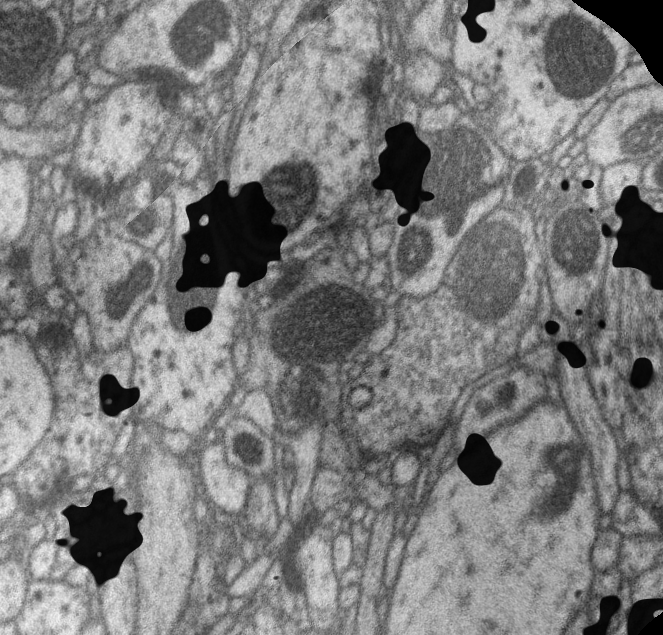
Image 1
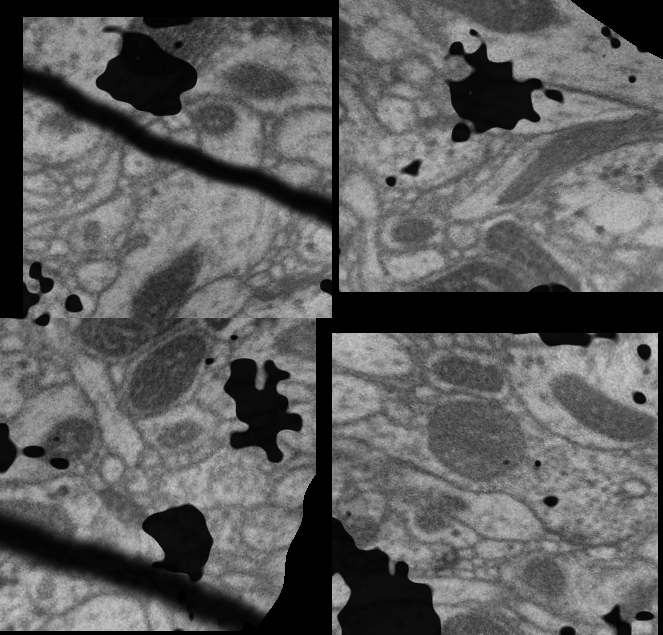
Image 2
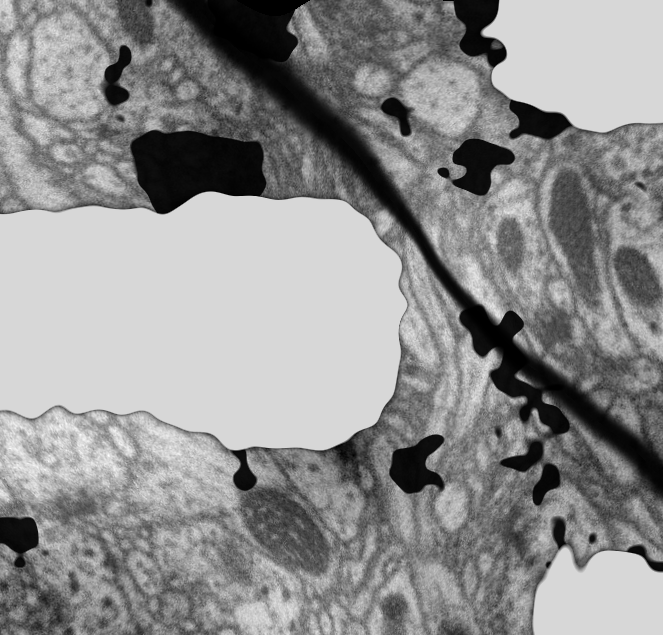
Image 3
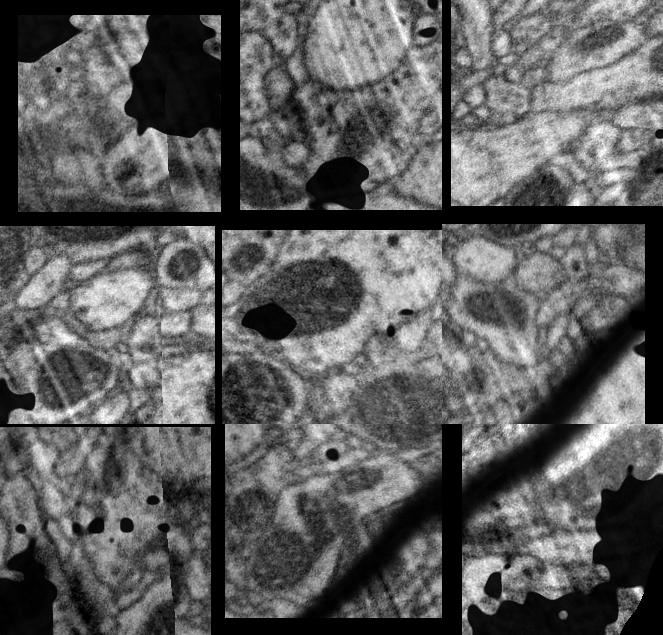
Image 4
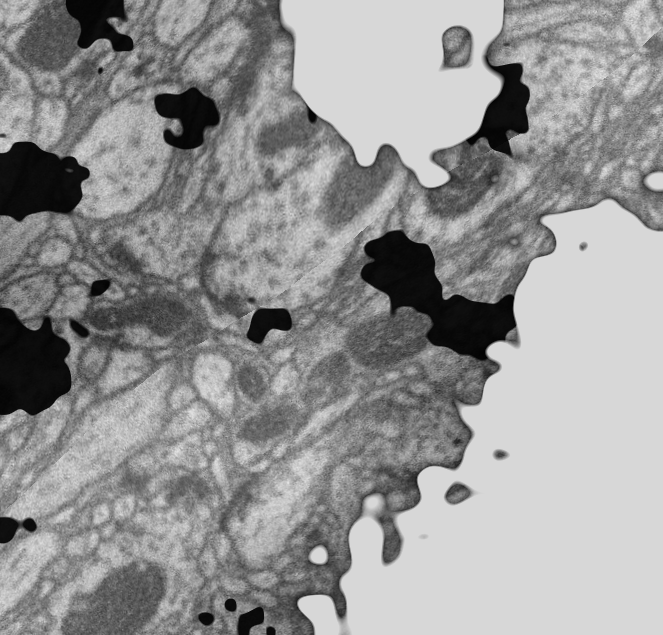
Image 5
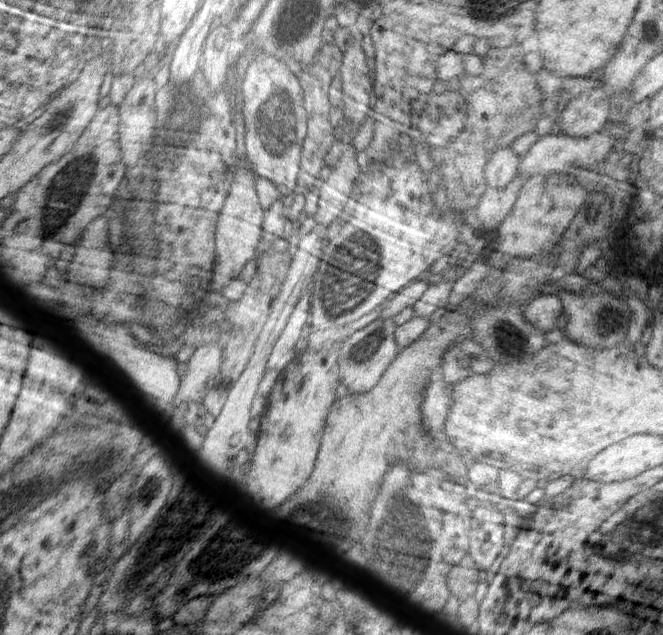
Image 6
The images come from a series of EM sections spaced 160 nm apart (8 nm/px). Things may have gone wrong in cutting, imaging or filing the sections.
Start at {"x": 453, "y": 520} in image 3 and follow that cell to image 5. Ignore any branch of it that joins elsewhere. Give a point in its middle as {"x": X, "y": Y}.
{"x": 210, "y": 379}

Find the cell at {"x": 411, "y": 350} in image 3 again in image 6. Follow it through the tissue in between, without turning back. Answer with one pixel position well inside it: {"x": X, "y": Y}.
{"x": 240, "y": 234}

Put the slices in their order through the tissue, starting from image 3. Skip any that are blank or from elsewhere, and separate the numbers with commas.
3, 6, 2, 4, 1, 5

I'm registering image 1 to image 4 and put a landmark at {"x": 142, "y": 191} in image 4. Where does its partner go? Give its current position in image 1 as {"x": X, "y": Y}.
{"x": 32, "y": 172}

